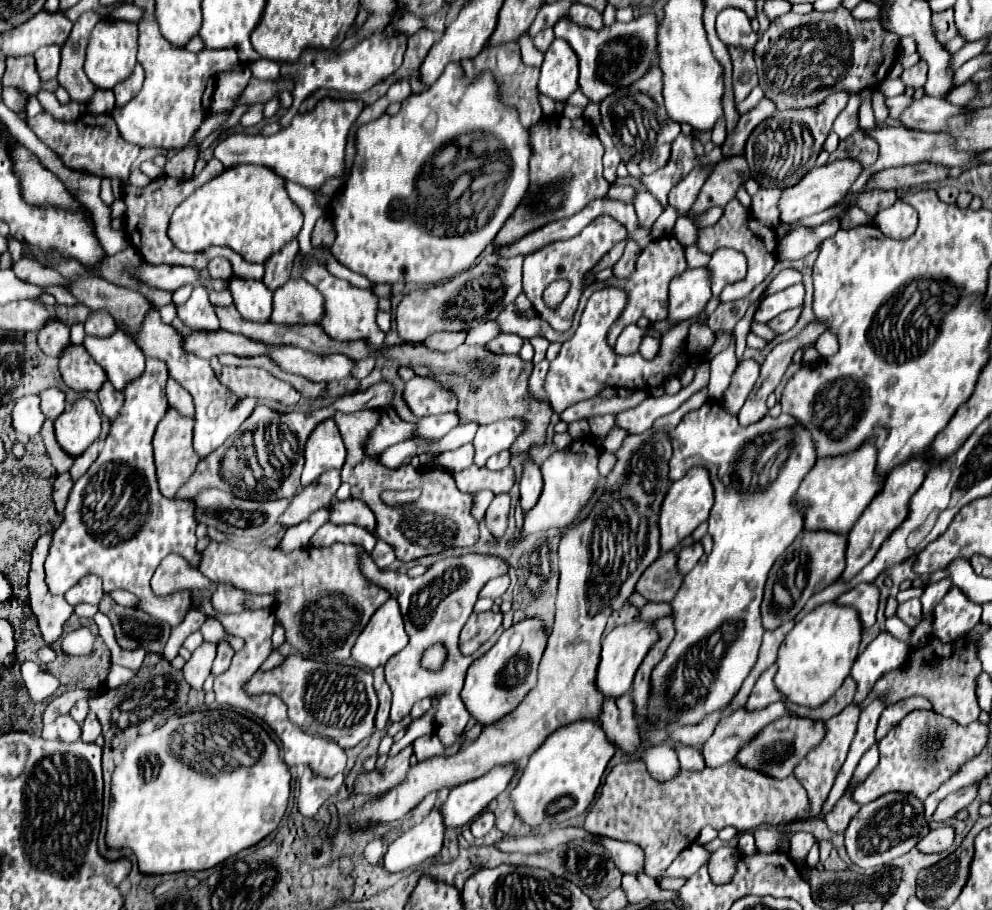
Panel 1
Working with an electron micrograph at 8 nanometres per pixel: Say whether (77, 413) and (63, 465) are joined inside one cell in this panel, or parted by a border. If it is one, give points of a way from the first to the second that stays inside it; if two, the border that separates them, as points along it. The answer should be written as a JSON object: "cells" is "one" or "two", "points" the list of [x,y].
{"cells":"two","points":[[53,421],[56,440],[58,441],[60,448],[62,448],[62,450],[64,450],[66,454],[73,456],[74,459]]}

